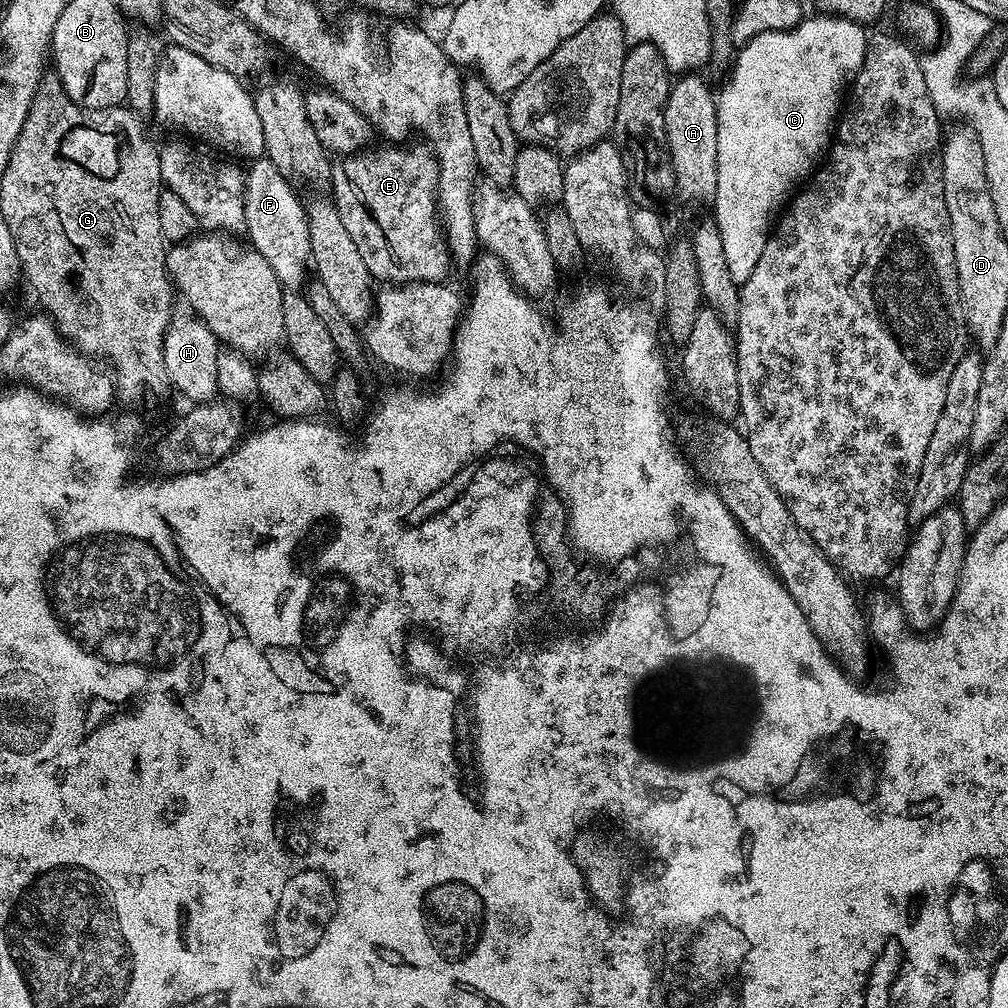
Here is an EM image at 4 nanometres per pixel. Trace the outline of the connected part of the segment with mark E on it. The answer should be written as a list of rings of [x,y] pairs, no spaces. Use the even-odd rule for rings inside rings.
[[[427,143],[411,144],[388,146],[392,148],[384,148],[381,152],[364,150],[359,154],[344,154],[330,168],[330,196],[342,218],[342,226],[346,226],[346,234],[350,234],[354,246],[358,246],[358,254],[362,254],[368,273],[377,281],[384,280],[380,282],[392,286],[415,284],[422,280],[439,284],[449,279],[448,267],[454,264],[438,219],[440,164]]]

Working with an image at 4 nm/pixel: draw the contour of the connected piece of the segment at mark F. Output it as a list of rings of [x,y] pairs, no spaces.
[[[256,158],[249,164],[252,165],[247,165],[244,173],[244,232],[247,243],[256,248],[266,262],[270,262],[270,270],[278,274],[285,289],[299,289],[305,283],[304,271],[309,271],[312,255],[305,205],[302,200],[300,204],[296,197],[291,184],[293,181],[281,174],[274,161]]]

